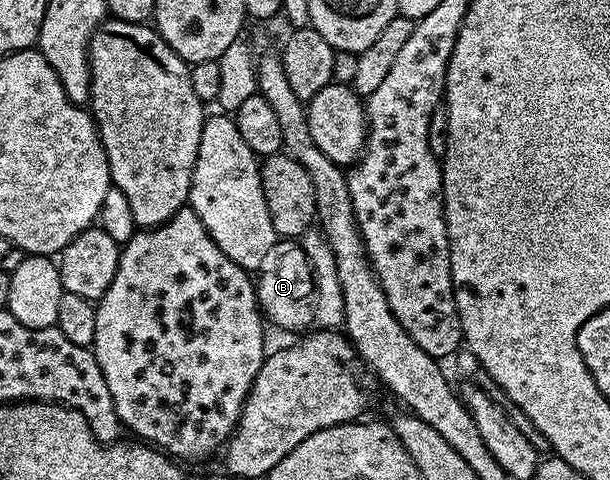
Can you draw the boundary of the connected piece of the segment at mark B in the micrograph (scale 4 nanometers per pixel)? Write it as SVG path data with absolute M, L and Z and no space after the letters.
M279 239L272 245L257 270L255 288L257 304L268 322L270 320L285 331L299 331L298 333L308 330L314 324L313 271L306 253L296 240Z

